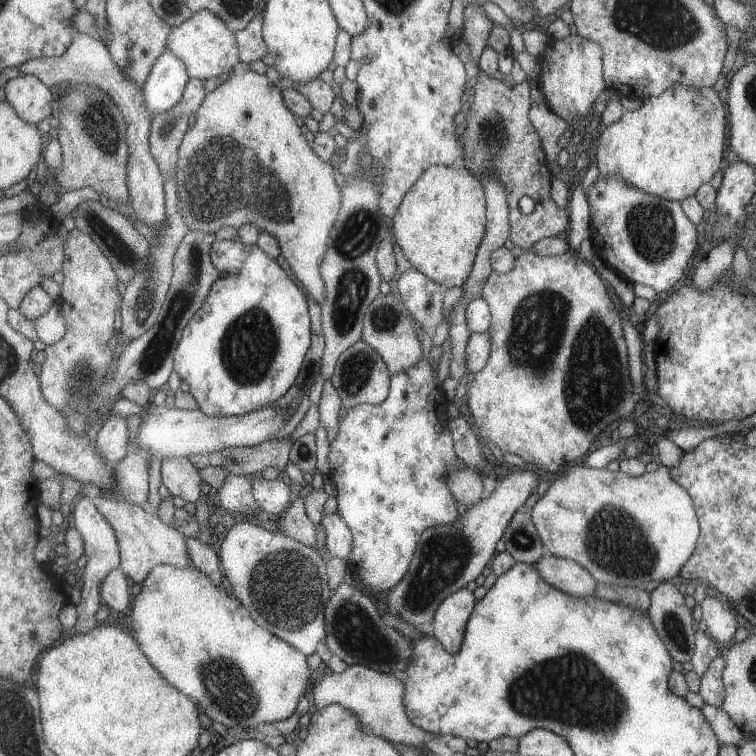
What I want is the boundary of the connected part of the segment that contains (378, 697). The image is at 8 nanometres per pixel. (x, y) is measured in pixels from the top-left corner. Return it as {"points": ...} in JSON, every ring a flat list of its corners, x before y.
{"points":[[352,664,351,666,348,666,345,668,345,670,341,671,341,674,337,674,334,672,329,672,329,674,323,674,320,672,320,675,316,675,313,679,312,683,312,689,309,691,310,693,310,702,312,709,323,708,324,706,330,705,330,704,339,704,339,706,343,706,345,710,351,710,351,714,355,714,355,718,360,719,360,725,362,726,362,730,366,732,368,735,375,735,376,737,381,737,383,739,386,739,390,743,393,743,394,745,401,745,401,746,411,746,411,748,426,750,425,747,425,741,435,737,431,732,427,732,427,730,423,730,423,728,419,728,419,726,415,726,413,722,411,722,409,716,406,714,406,706,404,705,404,699,403,699,403,693,406,690,404,687,404,683,401,682,401,680,395,678,395,676,391,676,390,674,385,674,376,670,371,670,371,667,361,666,358,664]]}

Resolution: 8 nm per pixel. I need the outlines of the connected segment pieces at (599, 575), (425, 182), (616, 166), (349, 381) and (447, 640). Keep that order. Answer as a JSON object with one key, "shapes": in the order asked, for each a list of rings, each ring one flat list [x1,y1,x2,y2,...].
{"shapes":[[[576,464,549,484,530,510,530,518,546,552,578,562,597,584,643,588,651,580,659,583,676,580,689,560,700,533,693,500,689,498,686,490,671,478,668,468,661,464,653,472,645,471,636,477]],[[462,165,430,166,403,197,398,212,390,219,392,236,401,248,403,258,416,271,421,271,431,282,440,285,461,286,470,277,474,266,475,248,482,244,486,234,486,196,481,192,481,181]],[[679,83,670,85,659,96,643,97,637,110,623,110,617,122,603,127,596,140,595,164,598,178,619,176,629,186,645,194,680,201,694,196,699,186,707,184,719,168,725,146,725,110,714,87,692,87]],[[359,340,343,350,334,364,334,372,331,374,330,379,337,396,340,398,340,406,343,406,345,410,349,410,353,406,375,406,385,401,390,393,390,377,389,368,383,362,378,351,367,346,366,342]],[[463,587,450,594,435,609,434,620,427,630,451,654,457,654,462,648,467,621,473,612,473,594]]]}

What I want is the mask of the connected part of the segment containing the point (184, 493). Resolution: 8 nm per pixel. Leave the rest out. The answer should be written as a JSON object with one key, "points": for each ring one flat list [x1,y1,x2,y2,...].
{"points":[[187,457,165,458,161,461,159,470,160,481,171,497,179,496,185,503,194,503,204,493,198,469]]}

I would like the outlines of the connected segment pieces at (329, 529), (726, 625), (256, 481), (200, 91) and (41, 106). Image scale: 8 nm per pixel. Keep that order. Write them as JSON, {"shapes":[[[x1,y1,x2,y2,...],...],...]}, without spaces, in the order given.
{"shapes":[[[331,512,320,519,319,525,325,534,324,548,330,557,347,560,353,536,343,519,336,512]],[[705,596,701,603,700,620,705,624,704,632,718,646,727,646,732,642,733,633,737,630,735,618,738,618,731,608,713,596]],[[256,476,250,477,250,482,263,517,276,518,289,508,290,489,286,480,277,478,271,481]],[[190,78,187,81,186,89,183,90,181,101,175,102,169,110,159,112,159,114,153,114,150,117,150,131,148,136,149,152,163,176,167,176,177,162,177,148,179,148,179,143,183,140,184,132,187,132,189,128,189,122,187,120,190,114,197,112,201,100,207,96,207,91,204,90,201,81,199,78]],[[19,74,4,86,5,101,10,103,23,122,36,125,51,112,51,94,38,78]]]}

